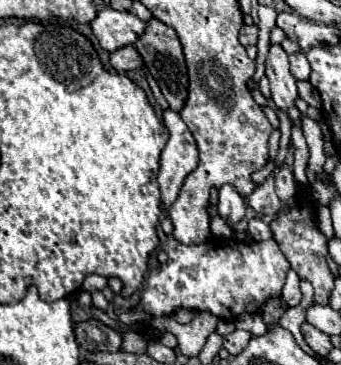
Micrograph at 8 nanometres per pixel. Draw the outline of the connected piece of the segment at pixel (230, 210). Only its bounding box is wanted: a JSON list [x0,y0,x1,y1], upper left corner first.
[217,185,245,225]

